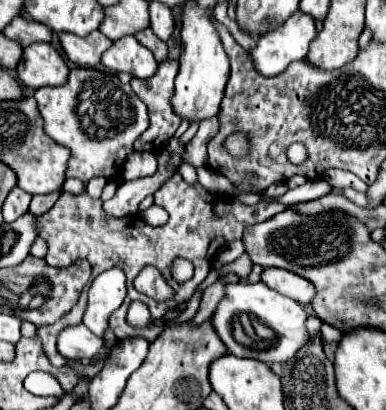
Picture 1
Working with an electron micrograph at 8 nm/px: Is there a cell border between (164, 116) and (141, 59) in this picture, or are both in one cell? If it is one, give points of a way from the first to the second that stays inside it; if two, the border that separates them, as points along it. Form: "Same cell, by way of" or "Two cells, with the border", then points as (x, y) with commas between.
Two cells, with the border (129, 78), (150, 78), (157, 71), (158, 63)

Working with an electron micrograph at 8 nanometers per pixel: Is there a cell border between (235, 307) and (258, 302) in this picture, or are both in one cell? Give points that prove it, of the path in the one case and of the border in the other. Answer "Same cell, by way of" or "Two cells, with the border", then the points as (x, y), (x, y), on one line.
Same cell, by way of (247, 304)

